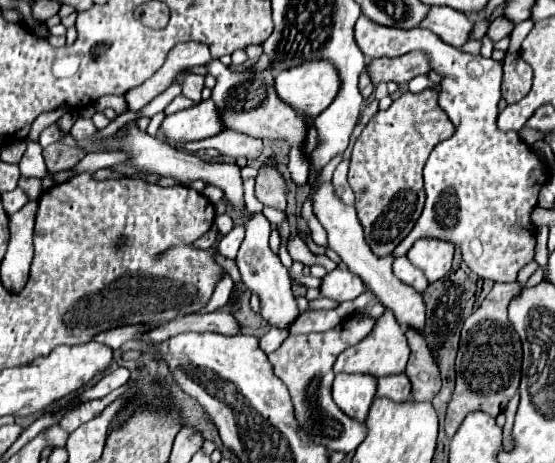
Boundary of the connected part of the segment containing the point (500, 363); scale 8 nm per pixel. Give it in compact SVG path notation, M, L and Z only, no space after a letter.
M517 282L495 284L483 304L465 320L461 328L461 342L457 352L457 386L445 414L447 438L453 438L463 418L473 410L481 410L497 418L519 388L521 342L507 320L507 304L513 298L513 292L517 292L517 288Z

